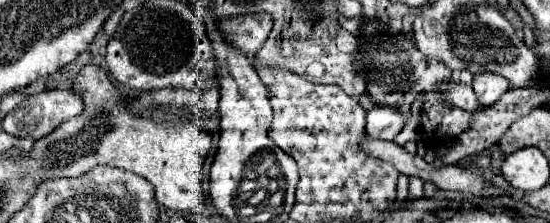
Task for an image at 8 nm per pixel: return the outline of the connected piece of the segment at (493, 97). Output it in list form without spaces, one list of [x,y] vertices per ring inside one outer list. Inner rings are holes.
[[[475,75],[473,77],[473,91],[481,105],[495,103],[507,89],[509,89],[509,83],[505,83],[501,75]]]

